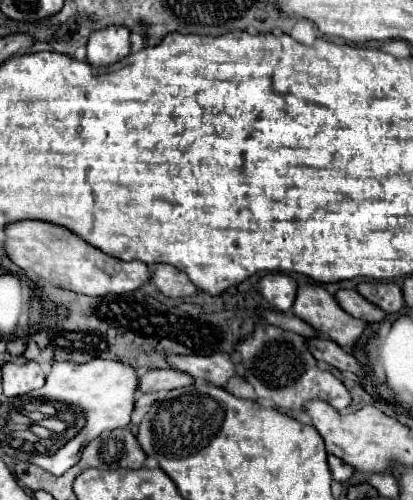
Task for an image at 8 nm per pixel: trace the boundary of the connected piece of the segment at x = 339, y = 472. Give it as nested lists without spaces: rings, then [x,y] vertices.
[[[334,455],[328,457],[328,465],[330,465],[330,471],[332,471],[332,477],[334,477],[336,481],[340,481],[340,483],[348,481],[348,479],[352,477],[352,473],[354,473],[354,467],[346,465],[342,459],[338,459],[338,457],[334,457]]]

